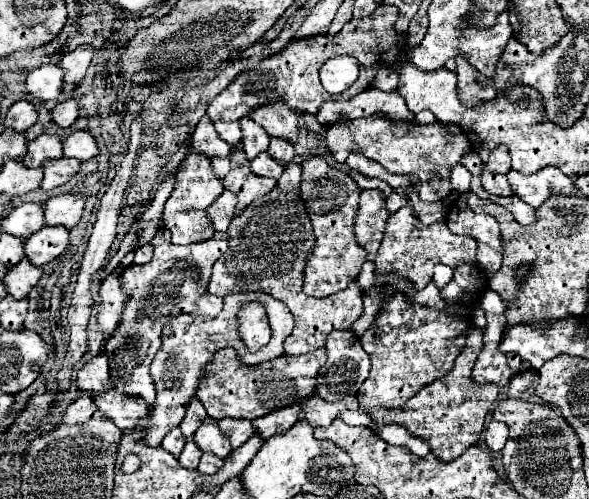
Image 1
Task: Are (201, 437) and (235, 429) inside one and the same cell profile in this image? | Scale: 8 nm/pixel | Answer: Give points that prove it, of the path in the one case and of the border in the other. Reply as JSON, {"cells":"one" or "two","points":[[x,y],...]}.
{"cells":"two","points":[[216,421],[217,426],[219,426],[220,428],[220,431],[223,432],[224,435],[227,435],[228,443],[231,443],[231,446],[234,449]]}

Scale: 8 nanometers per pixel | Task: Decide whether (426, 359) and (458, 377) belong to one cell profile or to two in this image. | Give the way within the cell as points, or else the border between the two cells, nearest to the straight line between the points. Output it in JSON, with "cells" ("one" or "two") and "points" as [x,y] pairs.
{"cells":"two","points":[[401,408],[421,388],[442,378],[453,369],[457,356],[466,346],[467,334],[474,329]]}

